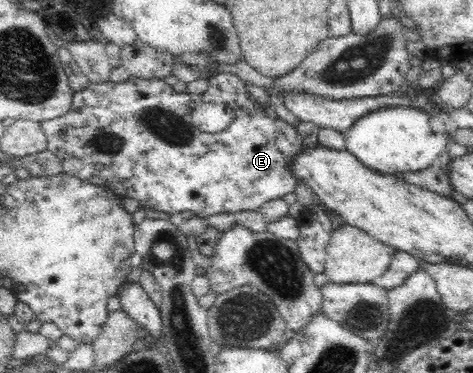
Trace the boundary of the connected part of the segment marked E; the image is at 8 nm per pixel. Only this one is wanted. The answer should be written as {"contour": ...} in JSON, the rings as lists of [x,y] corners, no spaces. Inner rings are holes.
{"contour":[[[218,72],[213,76],[208,76],[208,79],[209,88],[203,94],[200,94],[202,100],[207,99],[207,101],[213,103],[220,101],[222,104],[228,105],[236,116],[235,120],[231,122],[231,127],[224,131],[216,134],[205,133],[201,136],[198,136],[198,133],[182,133],[182,107],[184,107],[182,88],[172,89],[172,86],[164,82],[164,78],[138,79],[138,77],[130,76],[125,82],[90,82],[85,89],[76,91],[73,95],[70,111],[66,115],[41,123],[42,130],[44,130],[47,138],[47,149],[60,160],[64,174],[94,185],[110,188],[114,194],[120,194],[122,197],[132,197],[132,199],[139,201],[140,208],[156,209],[156,211],[164,211],[168,214],[191,211],[196,216],[205,218],[216,215],[216,213],[256,211],[263,203],[271,199],[280,199],[286,194],[293,193],[297,185],[297,178],[291,163],[303,153],[304,149],[303,138],[297,133],[297,129],[286,121],[282,121],[282,119],[268,118],[266,114],[260,113],[255,107],[257,101],[246,90],[246,83],[235,74]],[[168,99],[178,99],[178,101],[182,99],[182,107],[176,107],[176,109],[170,107],[170,111],[168,111]]]}

